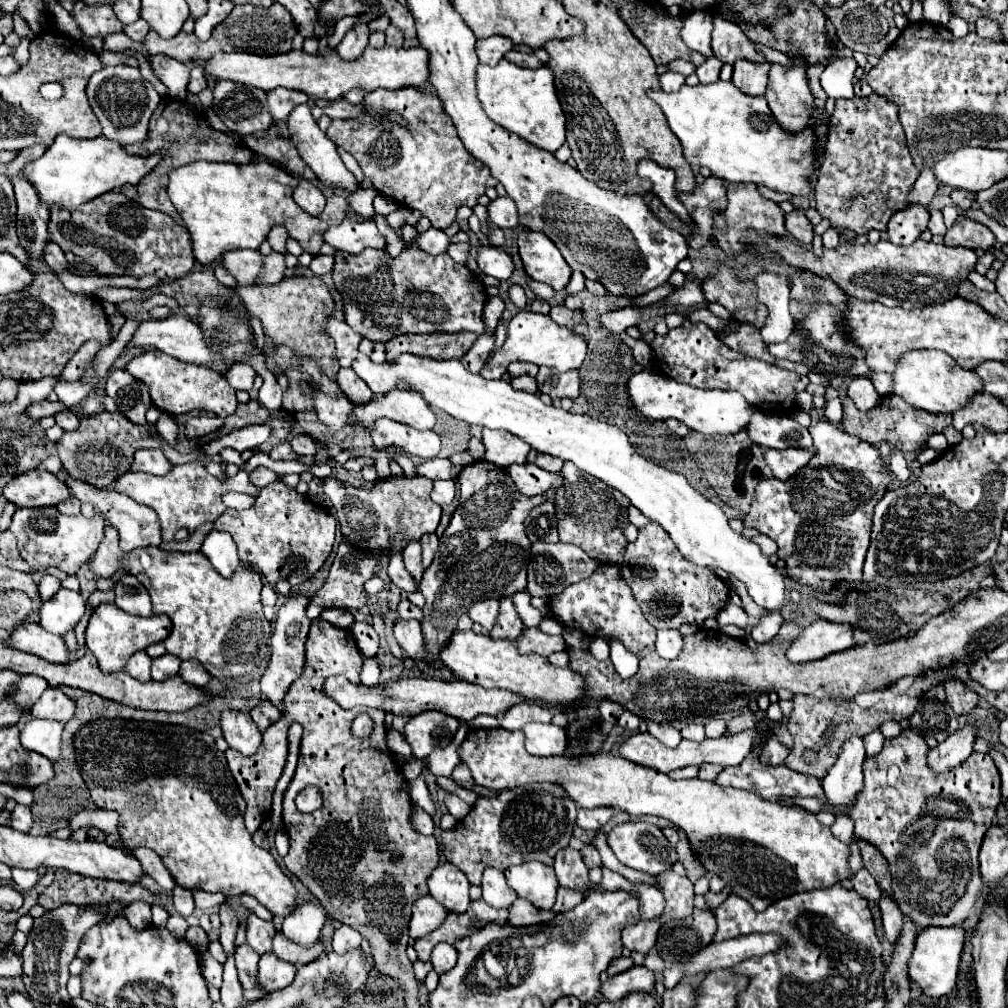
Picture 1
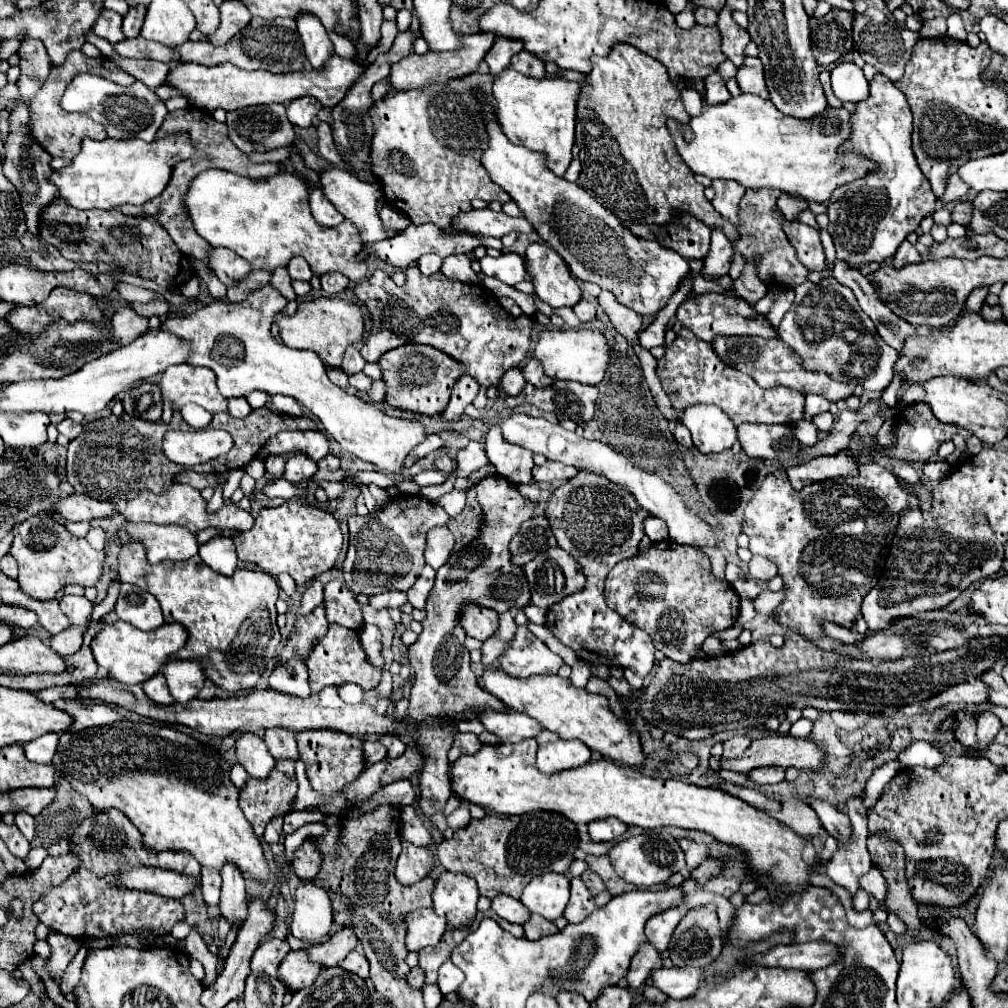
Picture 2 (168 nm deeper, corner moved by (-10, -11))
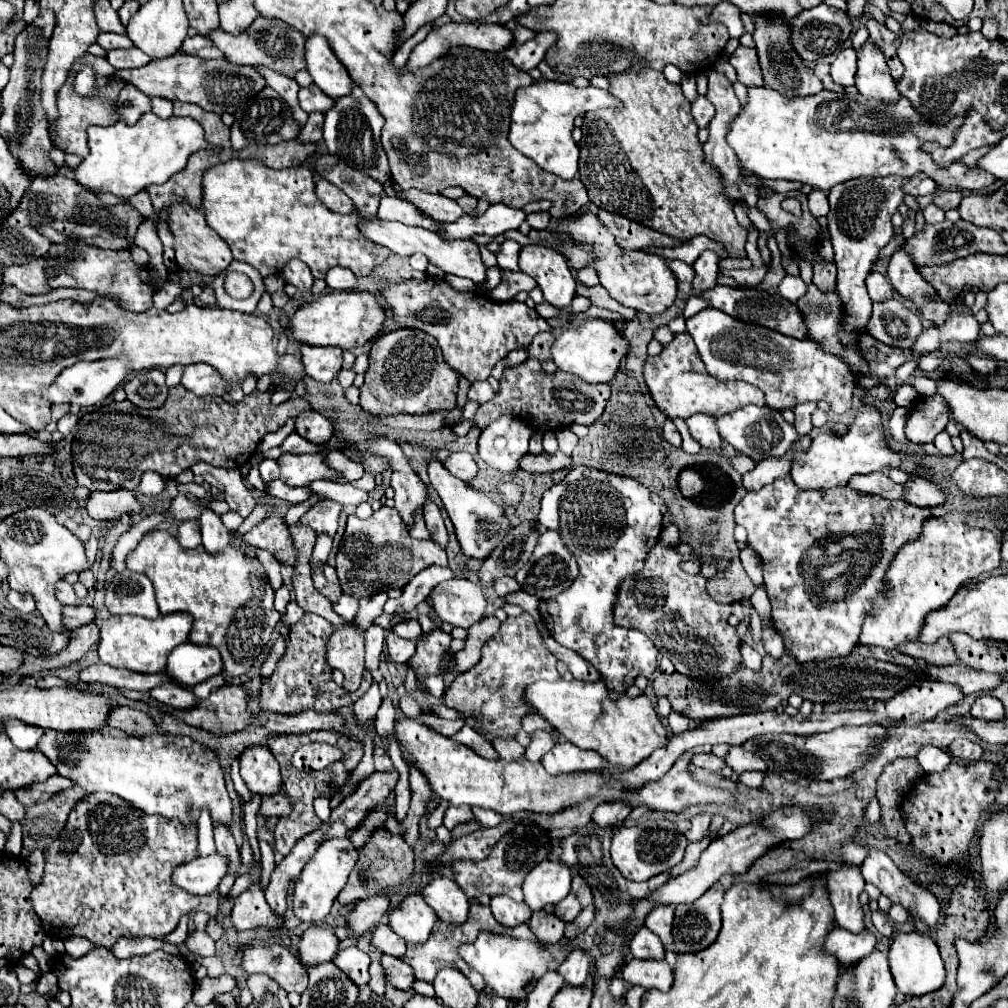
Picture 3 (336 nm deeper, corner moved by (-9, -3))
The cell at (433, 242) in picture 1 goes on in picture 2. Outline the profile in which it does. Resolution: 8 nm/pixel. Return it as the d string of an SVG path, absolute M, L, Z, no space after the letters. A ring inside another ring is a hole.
M427 253L427 255L423 255L423 257L417 261L417 267L419 267L421 273L425 273L425 275L433 275L433 273L439 271L441 263L443 263L443 259L441 259L439 255L435 255L435 253Z

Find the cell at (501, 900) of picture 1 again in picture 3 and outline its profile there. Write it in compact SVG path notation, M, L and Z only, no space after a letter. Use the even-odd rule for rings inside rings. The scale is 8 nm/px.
M508 895L492 897L490 907L492 907L496 921L502 923L504 927L516 927L520 923L526 923L528 917L532 915L532 911L528 909L526 903L518 903L518 901L510 899Z

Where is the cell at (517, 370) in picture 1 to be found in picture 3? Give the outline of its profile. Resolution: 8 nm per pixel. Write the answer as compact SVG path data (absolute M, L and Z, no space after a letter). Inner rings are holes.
M540 333L540 335L534 337L532 345L528 347L528 355L534 357L534 359L538 359L540 365L542 365L542 369L546 373L554 373L556 371L556 365L552 363L552 355L550 355L552 341L554 341L552 333Z

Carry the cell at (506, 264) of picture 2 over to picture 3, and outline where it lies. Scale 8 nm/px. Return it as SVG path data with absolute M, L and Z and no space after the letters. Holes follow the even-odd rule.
M504 241L500 251L496 253L498 267L500 269L508 269L508 271L520 271L518 255L520 255L520 245L516 241Z

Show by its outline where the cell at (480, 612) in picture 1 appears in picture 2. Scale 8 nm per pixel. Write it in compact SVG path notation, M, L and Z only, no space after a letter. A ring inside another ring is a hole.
M465 605L465 609L461 609L459 625L463 627L463 631L469 637L485 641L497 629L497 615L499 613L493 609L485 609L485 607L477 607L477 605Z

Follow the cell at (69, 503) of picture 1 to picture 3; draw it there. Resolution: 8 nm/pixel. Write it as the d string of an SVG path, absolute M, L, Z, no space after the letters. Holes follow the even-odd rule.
M66 521L66 527L82 541L82 543L86 543L88 541L88 537L90 537L90 527L86 525L86 523L76 523L76 521Z

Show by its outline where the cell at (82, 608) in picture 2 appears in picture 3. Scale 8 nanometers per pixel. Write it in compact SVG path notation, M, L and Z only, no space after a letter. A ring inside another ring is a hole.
M66 581L56 583L56 597L62 605L78 605L80 603L74 589L72 589L72 585L68 585Z

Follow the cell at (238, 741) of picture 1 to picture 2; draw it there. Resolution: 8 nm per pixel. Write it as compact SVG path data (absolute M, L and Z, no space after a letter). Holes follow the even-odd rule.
M243 733L237 739L237 761L239 765L255 779L265 779L269 777L275 759L271 757L265 741L253 733Z

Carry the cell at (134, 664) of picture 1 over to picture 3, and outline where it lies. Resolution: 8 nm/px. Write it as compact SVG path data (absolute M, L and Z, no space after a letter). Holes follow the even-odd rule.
M162 681L160 685L156 685L150 695L174 709L190 709L192 705L196 705L196 697L190 689L184 689L180 685L176 685L176 681Z

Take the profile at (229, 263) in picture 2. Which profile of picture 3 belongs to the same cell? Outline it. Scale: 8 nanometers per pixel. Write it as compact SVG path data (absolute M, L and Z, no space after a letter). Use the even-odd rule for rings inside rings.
M180 205L180 209L172 209L170 231L176 237L174 251L176 251L178 267L182 271L198 271L202 275L218 275L232 263L232 251L228 247L228 243L208 227L202 211L188 209L188 205Z

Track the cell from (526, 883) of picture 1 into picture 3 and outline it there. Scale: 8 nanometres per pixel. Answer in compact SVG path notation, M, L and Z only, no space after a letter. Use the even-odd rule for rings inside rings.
M542 861L524 879L522 891L526 905L536 911L546 905L560 903L570 893L572 873L568 867L554 861Z

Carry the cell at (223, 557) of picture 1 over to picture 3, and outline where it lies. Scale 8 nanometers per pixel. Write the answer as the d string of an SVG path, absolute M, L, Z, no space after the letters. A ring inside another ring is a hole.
M206 509L198 521L202 525L202 545L208 553L216 555L230 545L230 531L224 527L214 511Z

